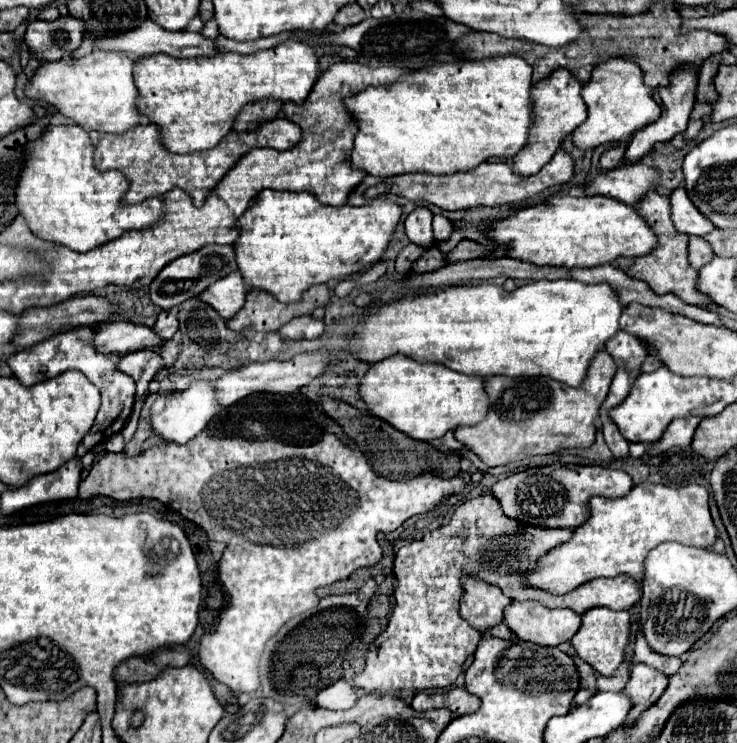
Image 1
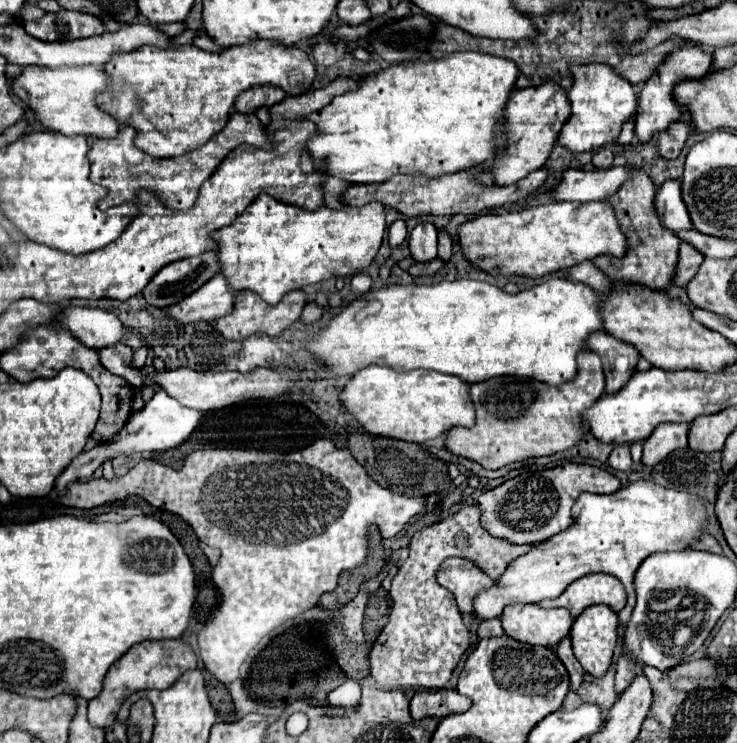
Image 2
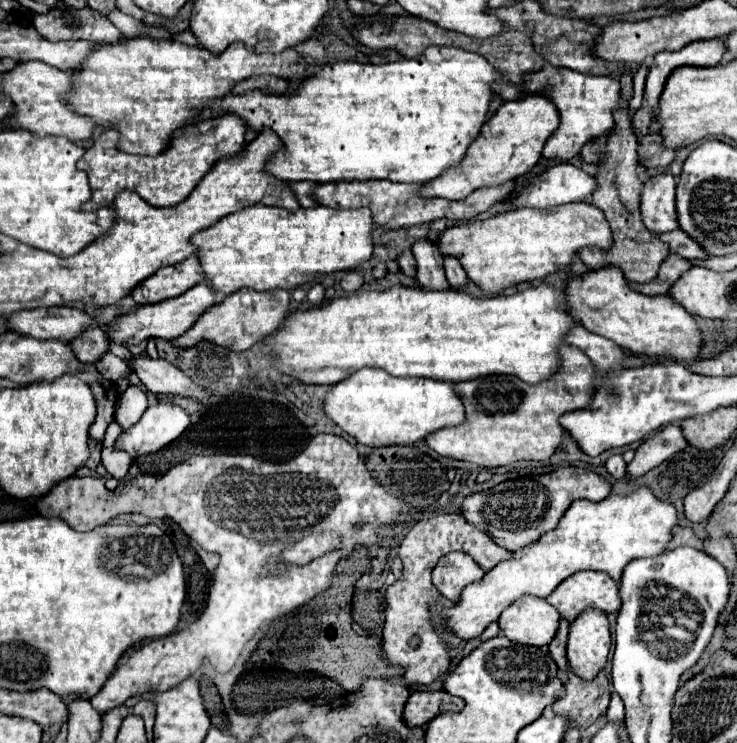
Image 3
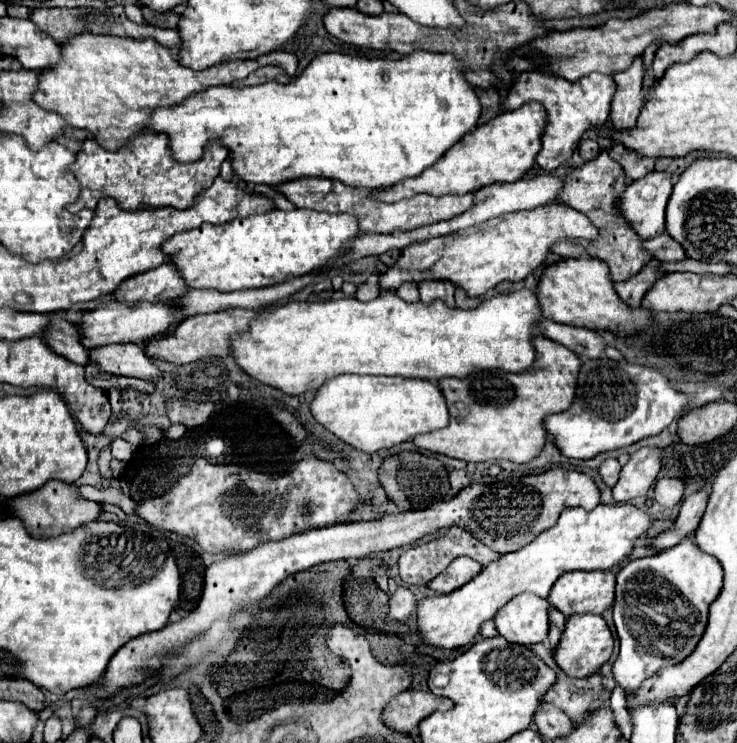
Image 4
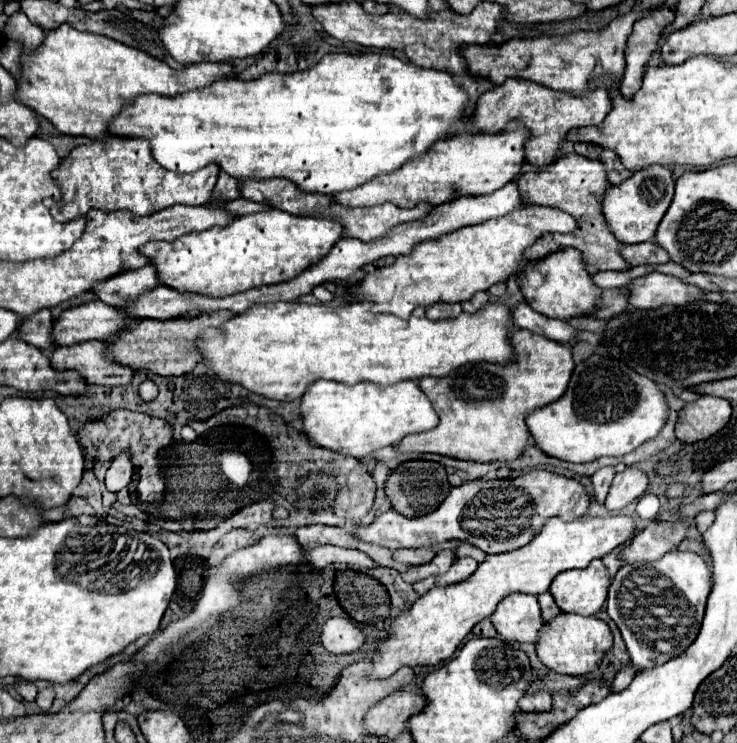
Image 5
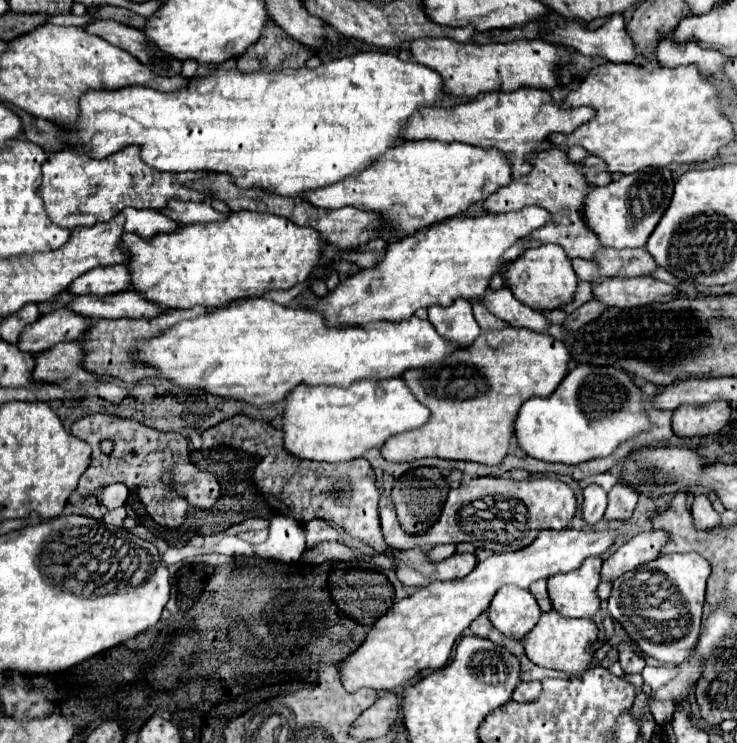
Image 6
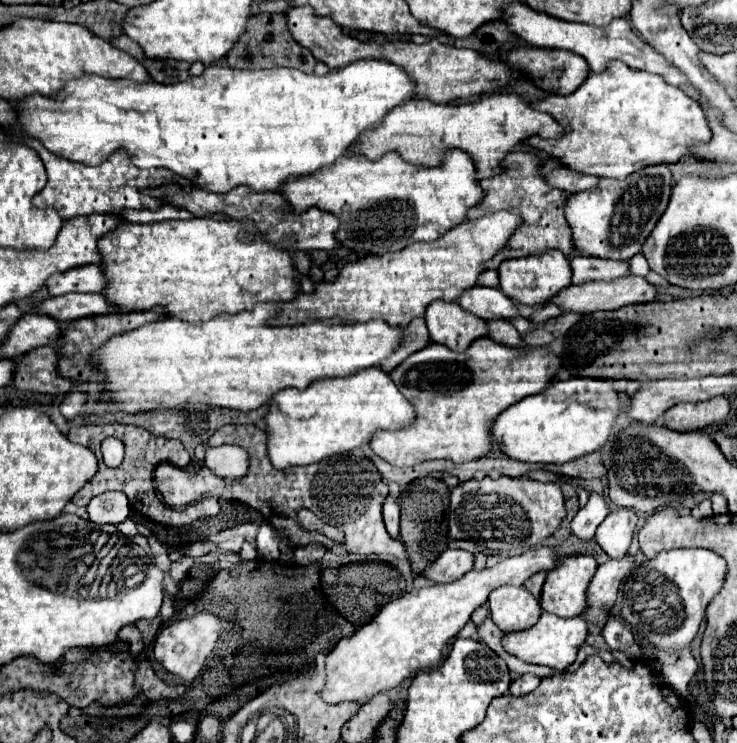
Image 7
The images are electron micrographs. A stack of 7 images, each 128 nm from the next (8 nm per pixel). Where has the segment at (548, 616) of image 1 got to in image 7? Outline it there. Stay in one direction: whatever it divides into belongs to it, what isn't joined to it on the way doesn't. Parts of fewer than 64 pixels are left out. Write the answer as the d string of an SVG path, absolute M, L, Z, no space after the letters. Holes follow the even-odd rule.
M500 586L490 594L488 604L494 624L504 634L532 628L542 614L538 600L524 586Z

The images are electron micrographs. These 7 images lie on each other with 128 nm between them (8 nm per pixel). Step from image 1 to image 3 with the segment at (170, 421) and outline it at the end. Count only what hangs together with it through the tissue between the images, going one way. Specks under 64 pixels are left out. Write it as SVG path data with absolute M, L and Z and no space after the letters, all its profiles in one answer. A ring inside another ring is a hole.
M158 402L150 406L140 422L132 426L120 440L114 444L114 450L124 450L132 458L156 452L176 440L190 426L190 416L170 402Z

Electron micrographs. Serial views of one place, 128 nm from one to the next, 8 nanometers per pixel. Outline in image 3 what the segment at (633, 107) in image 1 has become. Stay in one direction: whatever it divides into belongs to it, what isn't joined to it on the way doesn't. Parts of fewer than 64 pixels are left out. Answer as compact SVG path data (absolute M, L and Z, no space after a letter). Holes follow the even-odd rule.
M546 64L538 72L528 72L522 76L520 92L524 94L542 94L550 98L560 112L560 126L548 138L542 156L546 160L572 160L580 154L580 148L598 136L610 134L614 128L614 108L620 102L620 82L614 76L594 76L582 74L568 68L554 68Z

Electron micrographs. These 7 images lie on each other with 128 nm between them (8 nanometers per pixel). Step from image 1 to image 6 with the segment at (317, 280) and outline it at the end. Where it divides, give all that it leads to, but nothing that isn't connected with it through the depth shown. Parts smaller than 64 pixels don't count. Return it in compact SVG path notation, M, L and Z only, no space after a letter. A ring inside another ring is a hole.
M256 212L228 214L222 222L188 224L174 232L160 232L150 240L140 238L138 234L124 234L120 240L120 248L130 254L126 264L130 272L130 288L162 308L192 308L196 304L218 308L240 298L260 298L270 290L290 290L310 278L324 246L326 244L316 230L296 226L282 216Z

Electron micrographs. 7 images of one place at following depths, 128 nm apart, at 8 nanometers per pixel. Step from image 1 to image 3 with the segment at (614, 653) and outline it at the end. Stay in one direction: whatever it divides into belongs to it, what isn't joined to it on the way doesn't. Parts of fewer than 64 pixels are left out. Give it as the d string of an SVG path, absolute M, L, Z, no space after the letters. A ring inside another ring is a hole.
M584 610L572 624L566 646L570 670L592 680L604 668L610 652L610 622L600 610Z

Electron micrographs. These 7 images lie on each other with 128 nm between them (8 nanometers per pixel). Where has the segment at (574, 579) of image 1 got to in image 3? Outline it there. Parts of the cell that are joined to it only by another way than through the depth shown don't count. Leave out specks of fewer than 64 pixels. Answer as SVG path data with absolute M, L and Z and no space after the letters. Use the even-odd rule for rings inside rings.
M646 486L638 488L630 496L610 494L602 502L576 500L568 512L564 512L558 528L516 550L510 560L496 564L480 582L468 584L462 590L460 600L452 608L442 610L444 626L460 640L478 638L516 598L524 594L546 598L574 572L600 570L618 582L630 560L662 554L672 538L670 530L674 526L676 508L666 500L658 500ZM612 694L610 708L608 708L606 716L608 716L608 722L616 722L618 726L624 724L624 702L622 702L622 698L618 694Z

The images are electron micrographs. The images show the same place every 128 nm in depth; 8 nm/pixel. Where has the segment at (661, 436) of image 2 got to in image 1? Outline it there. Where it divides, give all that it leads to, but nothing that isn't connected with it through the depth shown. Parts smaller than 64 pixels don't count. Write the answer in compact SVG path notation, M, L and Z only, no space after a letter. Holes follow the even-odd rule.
M688 416L688 418L672 420L668 424L668 428L664 430L664 434L660 436L660 440L656 444L648 446L648 456L658 456L672 446L688 446L700 420L702 420L700 416Z

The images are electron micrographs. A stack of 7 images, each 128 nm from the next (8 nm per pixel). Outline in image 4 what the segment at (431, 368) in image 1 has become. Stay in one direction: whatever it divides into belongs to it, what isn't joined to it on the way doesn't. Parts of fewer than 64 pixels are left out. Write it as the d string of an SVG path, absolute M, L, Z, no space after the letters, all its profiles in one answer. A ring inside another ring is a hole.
M344 374L326 380L324 386L316 390L316 396L310 404L310 412L316 418L316 422L320 422L336 438L368 454L378 450L388 450L406 440L412 440L418 434L446 428L450 420L448 408L444 406L444 396L438 384L434 382L412 380L412 378L390 378L390 376L356 376L356 374Z

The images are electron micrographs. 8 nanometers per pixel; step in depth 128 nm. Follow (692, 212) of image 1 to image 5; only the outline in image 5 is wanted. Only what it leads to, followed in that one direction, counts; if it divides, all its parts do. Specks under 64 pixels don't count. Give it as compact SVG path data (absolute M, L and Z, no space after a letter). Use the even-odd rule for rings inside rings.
M648 166L634 172L628 180L610 186L604 192L602 214L614 238L620 244L642 244L652 242L656 228L668 210L674 196L674 178L670 166Z

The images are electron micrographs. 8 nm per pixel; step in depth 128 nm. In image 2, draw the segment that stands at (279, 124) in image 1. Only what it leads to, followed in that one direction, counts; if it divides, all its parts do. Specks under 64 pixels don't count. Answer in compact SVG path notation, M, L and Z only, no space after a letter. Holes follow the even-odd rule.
M232 112L228 118L228 124L204 146L176 158L152 158L134 146L134 138L136 138L136 130L130 126L122 126L116 138L96 140L94 146L88 150L88 160L92 168L90 180L108 190L108 198L100 202L100 206L104 208L112 206L112 196L124 198L128 192L136 192L144 188L152 192L154 196L158 196L164 202L164 206L172 210L176 208L188 210L196 202L200 184L212 176L216 166L224 160L224 156L230 150L234 150L240 144L254 144L254 146L264 146L264 148L270 146L266 128L260 124L260 120L254 114L240 114L240 112Z

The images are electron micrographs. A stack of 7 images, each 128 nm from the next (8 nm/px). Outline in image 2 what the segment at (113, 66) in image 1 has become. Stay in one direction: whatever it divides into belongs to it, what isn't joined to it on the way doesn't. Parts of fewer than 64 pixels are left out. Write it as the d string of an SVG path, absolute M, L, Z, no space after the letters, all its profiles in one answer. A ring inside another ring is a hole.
M28 66L22 68L20 76L12 82L12 92L28 104L38 122L52 132L60 132L66 136L96 136L96 138L112 138L116 136L120 124L96 108L96 96L108 88L108 76L102 66L82 66L82 68L44 68L44 66Z

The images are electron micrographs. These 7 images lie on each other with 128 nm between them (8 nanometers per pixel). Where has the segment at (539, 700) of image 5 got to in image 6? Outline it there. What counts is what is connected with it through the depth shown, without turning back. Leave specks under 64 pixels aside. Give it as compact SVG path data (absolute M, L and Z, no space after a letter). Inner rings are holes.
M530 680L530 682L520 682L512 694L512 700L516 702L530 702L534 698L538 698L542 690L542 684L538 680Z

